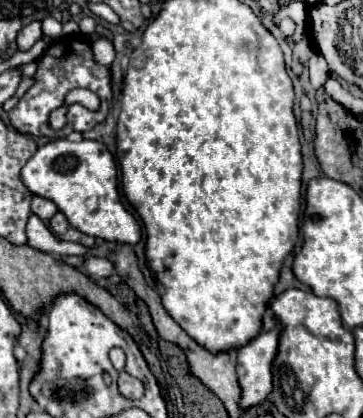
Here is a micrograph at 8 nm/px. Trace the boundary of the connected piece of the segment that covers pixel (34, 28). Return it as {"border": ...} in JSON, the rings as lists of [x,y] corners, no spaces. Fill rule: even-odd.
{"border":[[[30,22],[28,26],[24,26],[16,38],[18,42],[18,48],[20,50],[30,50],[34,46],[34,42],[42,36],[42,26],[40,22]]]}

